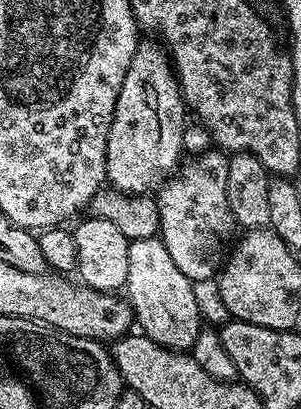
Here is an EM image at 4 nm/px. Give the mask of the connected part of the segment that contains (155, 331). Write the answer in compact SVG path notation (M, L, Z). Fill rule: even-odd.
M133 239L128 248L130 273L126 273L126 298L139 330L172 351L191 352L202 330L202 316L198 301L194 301L192 280L174 265L163 239Z

